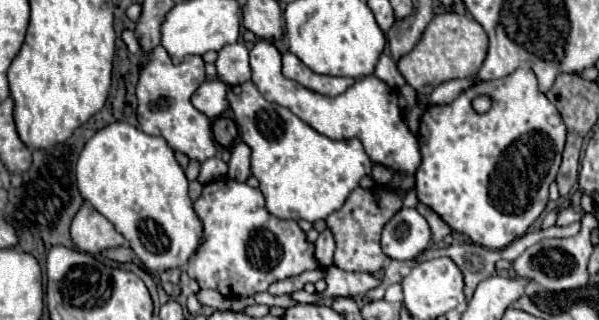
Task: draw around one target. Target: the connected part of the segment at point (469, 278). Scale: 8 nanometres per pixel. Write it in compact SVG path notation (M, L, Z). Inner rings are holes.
M452 244L450 248L440 248L438 256L448 256L464 274L464 294L466 300L474 294L474 288L494 274L494 264L500 260L498 250L490 250L478 244Z

